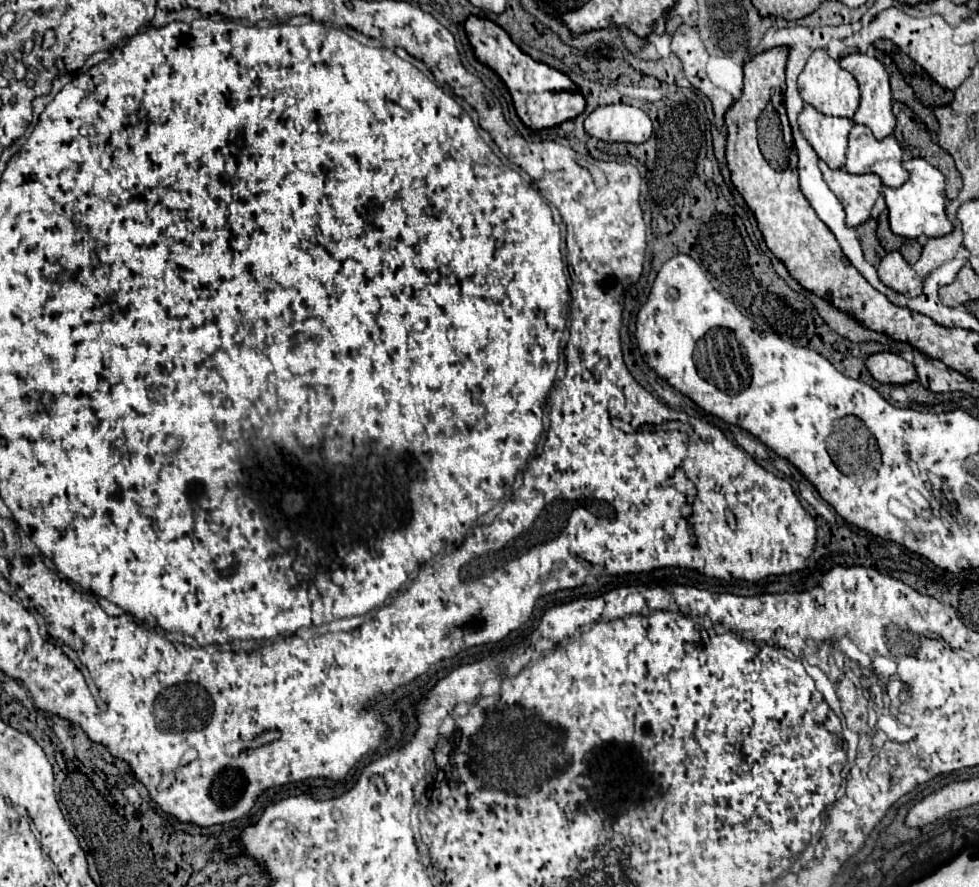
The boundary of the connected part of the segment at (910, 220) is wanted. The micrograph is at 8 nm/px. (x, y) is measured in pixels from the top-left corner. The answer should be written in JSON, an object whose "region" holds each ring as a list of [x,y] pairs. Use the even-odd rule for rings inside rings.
{"region":[[[909,159],[903,163],[903,167],[909,171],[909,179],[893,189],[893,187],[883,187],[883,195],[887,201],[889,209],[889,223],[891,231],[907,237],[907,239],[917,239],[921,235],[925,237],[943,237],[953,231],[953,225],[949,223],[945,215],[945,177],[943,173],[927,163],[925,159]]]}

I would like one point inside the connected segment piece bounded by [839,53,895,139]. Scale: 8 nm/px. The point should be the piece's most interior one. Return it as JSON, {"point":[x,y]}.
{"point":[875,111]}

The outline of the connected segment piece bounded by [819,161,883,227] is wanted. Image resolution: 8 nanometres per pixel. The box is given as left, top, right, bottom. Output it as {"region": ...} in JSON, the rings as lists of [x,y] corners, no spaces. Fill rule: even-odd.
{"region":[[[819,161],[823,179],[829,189],[843,203],[847,213],[847,225],[859,227],[871,217],[871,209],[881,193],[883,181],[879,175],[851,175],[843,169],[829,169],[825,161]]]}

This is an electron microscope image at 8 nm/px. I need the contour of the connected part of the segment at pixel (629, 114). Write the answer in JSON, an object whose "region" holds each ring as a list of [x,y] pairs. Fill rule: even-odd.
{"region":[[[613,103],[589,113],[585,119],[585,131],[601,141],[645,143],[653,133],[653,123],[643,109]]]}

